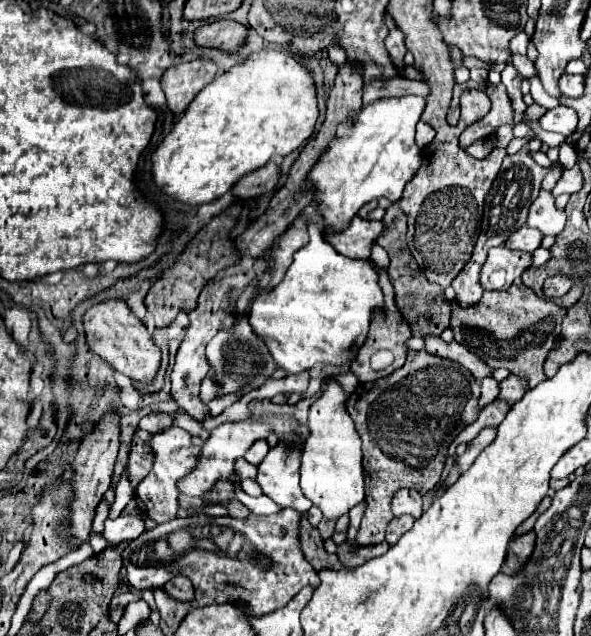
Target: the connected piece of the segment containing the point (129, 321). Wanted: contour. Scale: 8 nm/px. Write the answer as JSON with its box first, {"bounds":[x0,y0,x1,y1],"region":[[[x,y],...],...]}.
{"bounds":[84,299,162,385],"region":[[[110,299],[110,301],[102,301],[100,305],[94,305],[92,309],[88,309],[84,315],[84,331],[86,331],[86,341],[90,349],[96,355],[100,355],[112,369],[120,371],[132,381],[140,381],[146,385],[154,381],[160,369],[160,359],[162,359],[160,347],[154,343],[146,327],[142,327],[138,317],[130,311],[126,301]]]}

